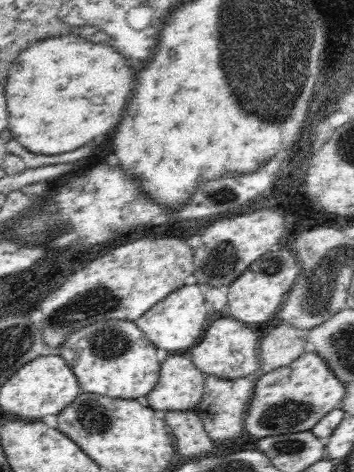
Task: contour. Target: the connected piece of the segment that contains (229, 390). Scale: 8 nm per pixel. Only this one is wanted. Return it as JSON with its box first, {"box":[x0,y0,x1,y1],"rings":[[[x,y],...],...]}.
{"box":[193,375,255,441],"rings":[[[205,375],[202,396],[193,411],[201,420],[205,433],[213,441],[216,439],[233,440],[243,433],[244,417],[253,397],[254,382],[255,376],[227,379]]]}

